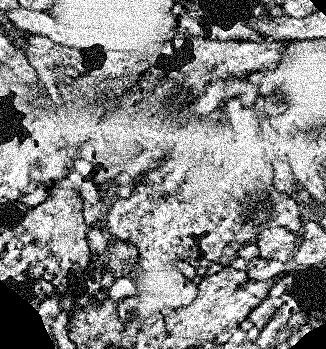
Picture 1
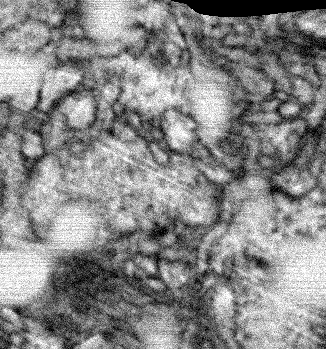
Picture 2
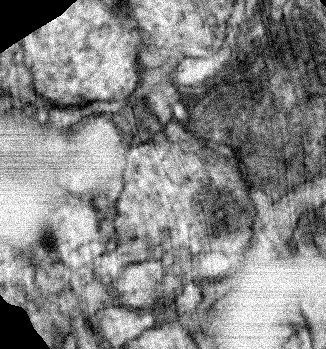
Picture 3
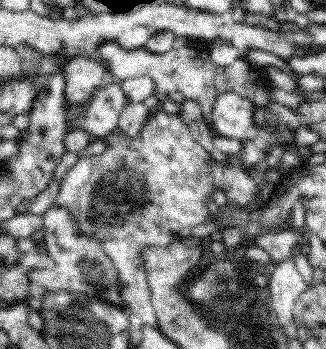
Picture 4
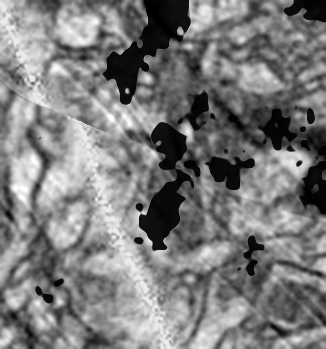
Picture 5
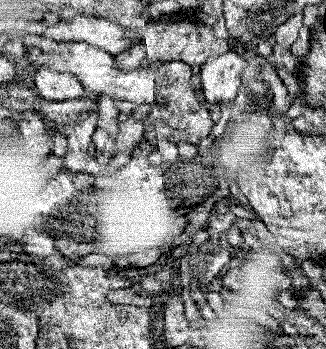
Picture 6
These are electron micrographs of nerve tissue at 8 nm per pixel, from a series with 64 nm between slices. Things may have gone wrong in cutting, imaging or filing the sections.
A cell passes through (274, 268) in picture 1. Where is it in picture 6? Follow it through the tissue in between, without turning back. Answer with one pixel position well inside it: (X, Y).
(107, 113)

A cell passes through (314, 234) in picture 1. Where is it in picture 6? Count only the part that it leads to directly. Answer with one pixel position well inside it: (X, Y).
(52, 86)

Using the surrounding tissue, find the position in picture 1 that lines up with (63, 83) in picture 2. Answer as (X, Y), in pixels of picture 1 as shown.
(309, 247)

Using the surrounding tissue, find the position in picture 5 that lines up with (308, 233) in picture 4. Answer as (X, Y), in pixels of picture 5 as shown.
(208, 41)

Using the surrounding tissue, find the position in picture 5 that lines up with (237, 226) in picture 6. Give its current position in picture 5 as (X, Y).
(227, 51)

